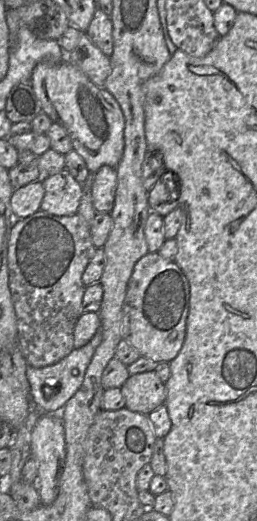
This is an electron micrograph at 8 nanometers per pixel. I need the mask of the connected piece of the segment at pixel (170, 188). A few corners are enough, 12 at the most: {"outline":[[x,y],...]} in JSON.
{"outline":[[164,171],[148,193],[150,212],[179,206],[179,177]]}

